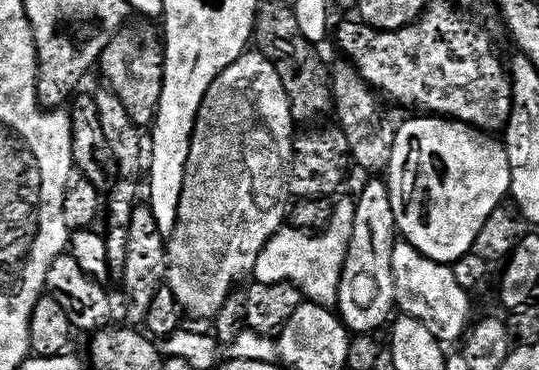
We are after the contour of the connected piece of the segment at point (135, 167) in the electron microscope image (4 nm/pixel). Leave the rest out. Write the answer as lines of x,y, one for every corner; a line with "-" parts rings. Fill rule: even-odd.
103,87
100,93
94,94
97,103
97,119
101,119
101,131
105,131
105,139
109,143
111,160
117,166
117,173
127,181
116,180
110,186
109,192
105,197
105,221
107,217
108,229
105,230
107,238
107,254
109,255
109,267
112,274
122,274
125,267
125,257
128,250
127,228
133,219
133,211
137,207
135,201
135,181
145,173
145,133
140,126
133,123
129,111
121,99
109,87
-
111,193
111,194
110,194
-
108,195
108,197
107,197

